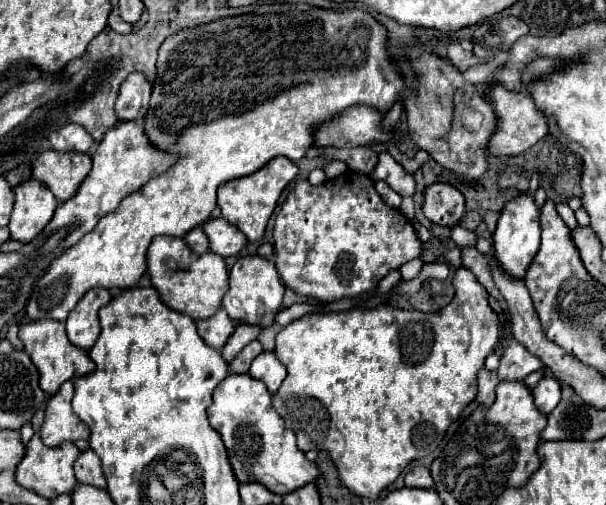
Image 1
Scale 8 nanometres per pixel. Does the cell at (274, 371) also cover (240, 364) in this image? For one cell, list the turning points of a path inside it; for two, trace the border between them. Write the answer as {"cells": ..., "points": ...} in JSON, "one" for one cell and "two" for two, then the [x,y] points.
{"cells":"two","points":[[249,373],[250,366],[252,365],[254,358],[256,358],[256,356],[258,356],[258,354],[261,354],[263,351]]}

